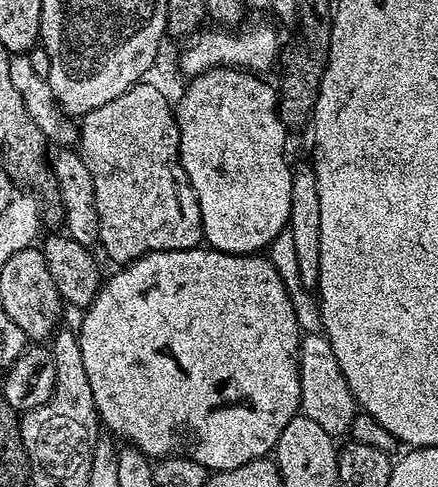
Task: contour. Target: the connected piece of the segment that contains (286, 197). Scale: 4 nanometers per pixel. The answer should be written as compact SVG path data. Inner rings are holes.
M219 67L209 69L198 76L189 78L190 86L182 97L182 102L177 102L176 116L178 119L178 158L182 160L184 171L196 191L196 199L200 203L200 219L202 220L202 235L205 244L211 249L218 249L222 253L252 253L261 254L276 239L276 235L287 232L290 224L290 212L292 211L292 165L286 162L282 152L286 149L286 136L288 130L282 125L278 117L279 94L275 86L262 81L259 74L249 72L241 67Z

